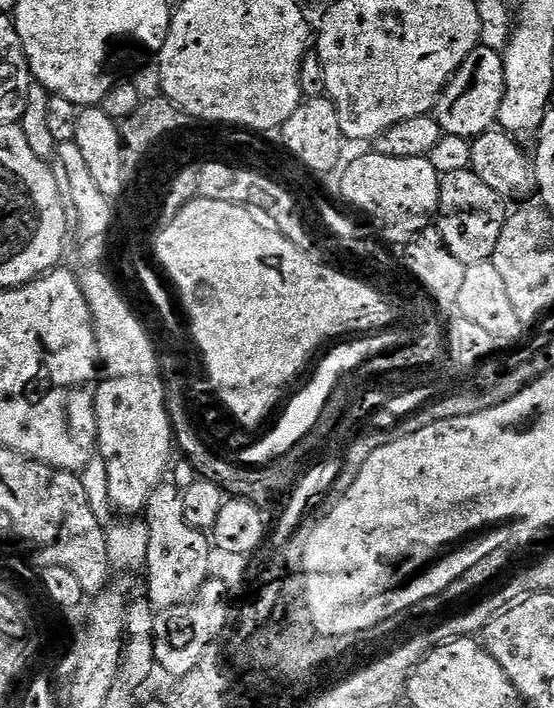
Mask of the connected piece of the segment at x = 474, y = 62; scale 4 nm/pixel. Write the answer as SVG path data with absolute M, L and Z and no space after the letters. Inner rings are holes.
M477 46L458 66L437 100L434 115L440 124L441 133L458 135L471 141L489 131L497 123L506 86L504 57L492 48Z

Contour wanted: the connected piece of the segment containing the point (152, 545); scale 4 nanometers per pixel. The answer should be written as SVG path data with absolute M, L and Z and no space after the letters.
M161 483L154 494L150 494L146 509L146 521L150 530L146 596L156 606L183 605L192 600L210 577L210 554L213 550L209 537L186 522L183 491L168 483Z

